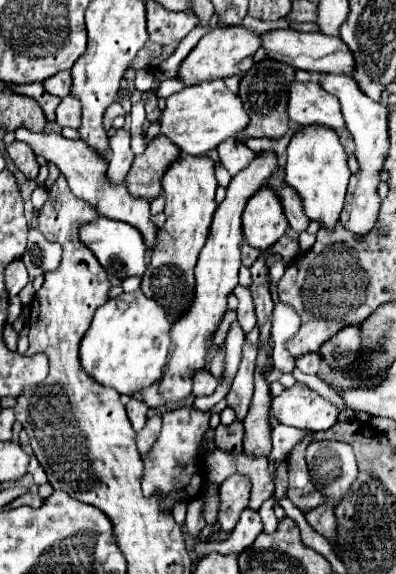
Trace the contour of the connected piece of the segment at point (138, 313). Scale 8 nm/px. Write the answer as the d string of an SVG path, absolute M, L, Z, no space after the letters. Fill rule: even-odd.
M140 290L130 294L120 294L116 298L110 298L104 306L100 306L94 314L94 320L84 334L80 342L80 364L82 368L100 384L116 388L120 394L132 396L136 390L152 386L152 382L158 382L162 376L162 370L166 366L168 348L170 348L170 320L160 304L156 304L152 298L146 298Z

